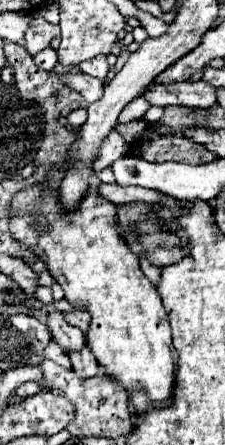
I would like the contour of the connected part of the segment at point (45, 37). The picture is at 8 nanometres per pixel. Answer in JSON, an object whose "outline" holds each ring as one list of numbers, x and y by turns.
{"outline":[[32,18,28,30,26,30,26,42,24,48,36,56,40,50,48,48,52,38,60,36,60,26,58,24,50,24,44,18]]}

